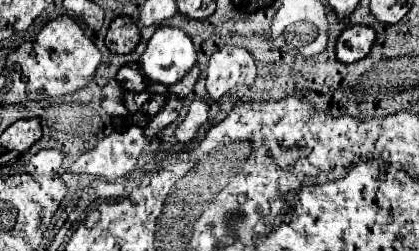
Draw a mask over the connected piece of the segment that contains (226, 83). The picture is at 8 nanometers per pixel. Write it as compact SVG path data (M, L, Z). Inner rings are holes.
M223 47L211 55L206 74L209 97L219 101L235 85L253 85L257 79L255 57L241 47Z

